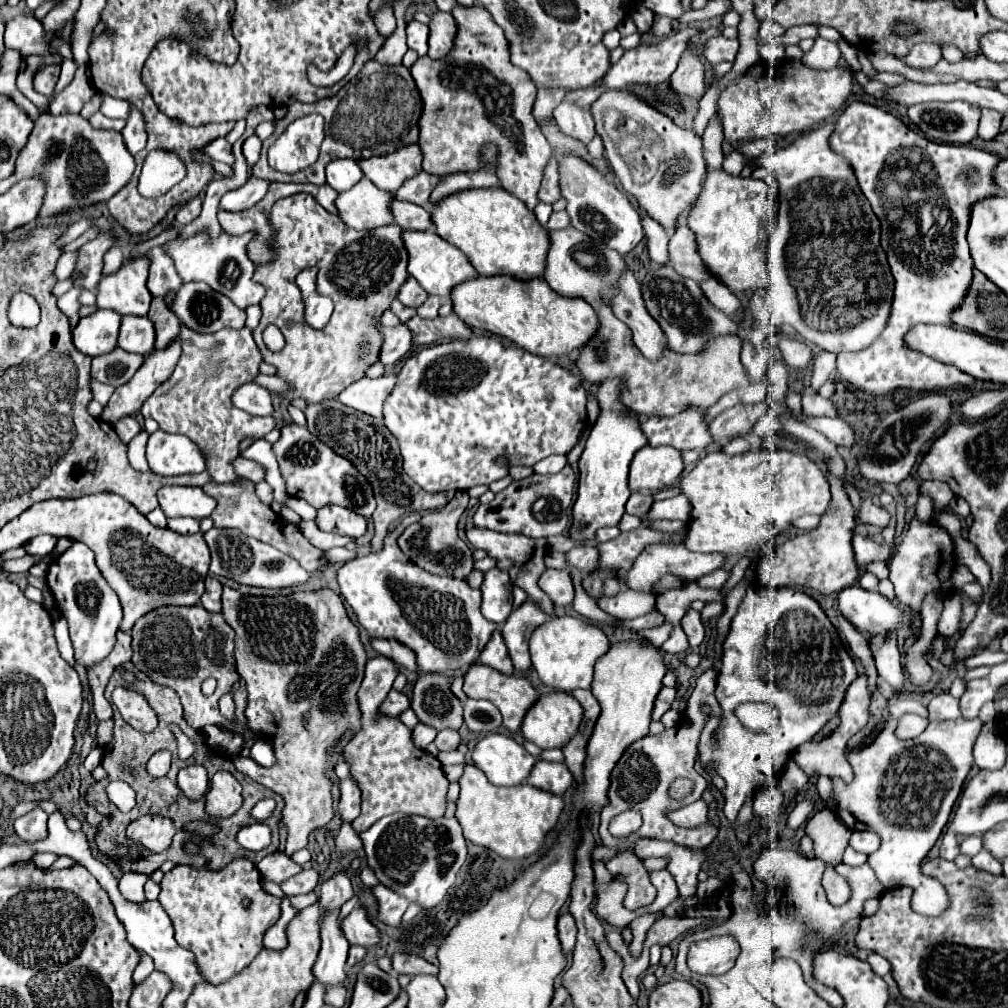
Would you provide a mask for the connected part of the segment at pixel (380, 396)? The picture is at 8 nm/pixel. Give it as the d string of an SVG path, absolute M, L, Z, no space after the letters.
M384 375L380 379L364 377L364 379L352 383L350 387L346 387L338 395L338 399L356 411L382 419L384 401L392 393L394 385L396 385L396 375Z

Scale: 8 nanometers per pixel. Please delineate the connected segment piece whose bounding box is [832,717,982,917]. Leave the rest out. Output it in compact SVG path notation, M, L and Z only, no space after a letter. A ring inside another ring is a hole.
M962 717L956 721L930 721L920 737L908 741L896 739L894 727L894 719L886 721L870 745L846 753L856 777L850 785L832 779L834 815L850 829L868 829L882 837L880 849L868 856L867 863L885 890L912 887L912 909L926 917L940 917L948 907L946 889L940 881L922 875L920 863L948 823L962 783L974 765L972 747L982 721ZM896 825L914 833L896 833Z

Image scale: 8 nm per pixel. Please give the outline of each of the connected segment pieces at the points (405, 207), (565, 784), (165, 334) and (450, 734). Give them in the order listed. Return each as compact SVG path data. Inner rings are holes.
M392 199L390 203L390 213L394 217L394 223L400 225L402 229L410 231L426 231L432 227L430 213L414 203L402 203L398 199Z
M536 761L534 771L530 771L526 783L530 783L532 787L538 787L542 791L562 795L572 785L572 775L564 763Z
M152 299L148 319L154 323L154 329L156 329L154 351L158 351L158 347L168 347L170 343L174 343L174 339L180 337L180 321L166 307L164 299Z
M452 729L440 731L440 733L436 735L436 739L434 739L434 745L436 745L440 751L452 751L452 749L458 747L458 743L460 743L460 735L458 735L458 731L452 731Z

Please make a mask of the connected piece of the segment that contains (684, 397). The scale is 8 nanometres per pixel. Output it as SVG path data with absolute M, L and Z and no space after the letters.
M602 303L596 315L600 329L580 347L576 367L590 385L602 385L606 379L620 379L620 401L636 413L672 417L682 413L686 405L714 405L722 395L746 383L746 373L740 363L742 341L736 335L718 335L698 353L676 353L666 347L666 355L662 355L658 363L650 363L650 359L634 347L630 329L614 317L608 305Z

